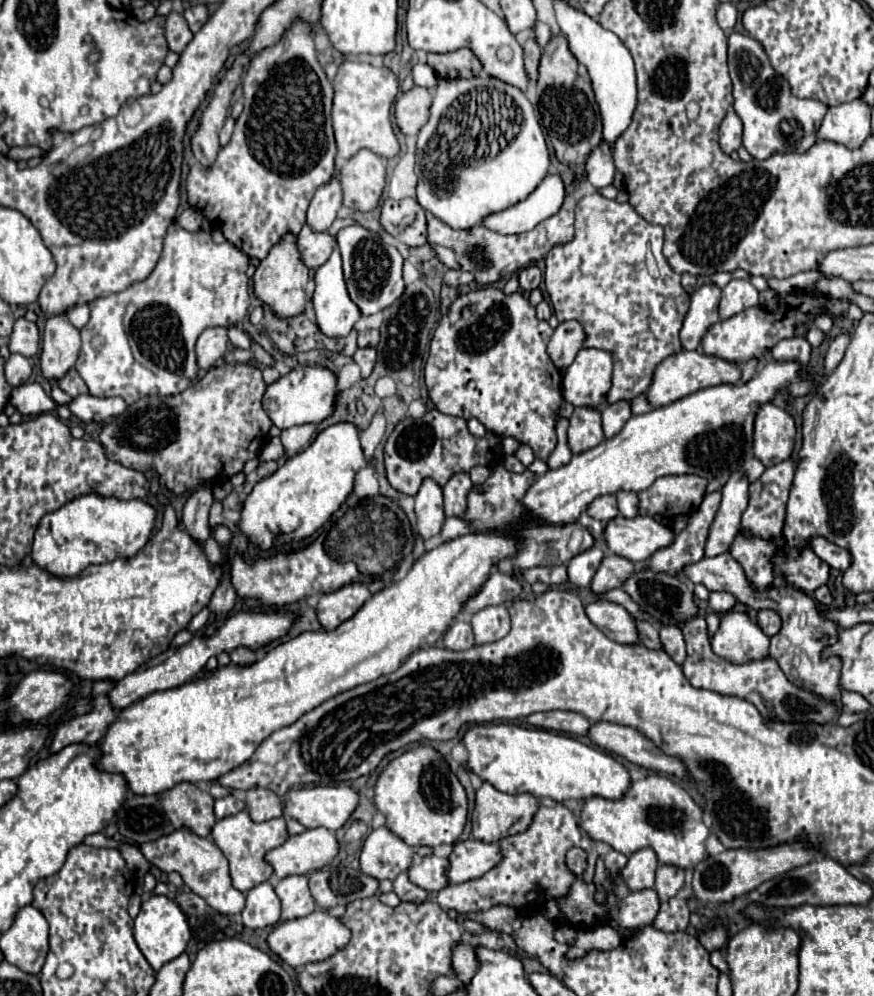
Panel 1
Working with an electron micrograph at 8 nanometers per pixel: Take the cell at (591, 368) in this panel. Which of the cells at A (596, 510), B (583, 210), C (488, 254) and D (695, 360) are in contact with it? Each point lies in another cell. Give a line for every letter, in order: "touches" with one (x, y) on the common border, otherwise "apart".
A: apart
B: touches (599, 348)
C: apart
D: apart

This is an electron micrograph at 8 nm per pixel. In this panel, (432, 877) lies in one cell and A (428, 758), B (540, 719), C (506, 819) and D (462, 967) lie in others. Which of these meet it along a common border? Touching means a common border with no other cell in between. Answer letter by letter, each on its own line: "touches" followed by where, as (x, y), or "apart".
A: touches (442, 844)
B: apart
C: apart
D: apart

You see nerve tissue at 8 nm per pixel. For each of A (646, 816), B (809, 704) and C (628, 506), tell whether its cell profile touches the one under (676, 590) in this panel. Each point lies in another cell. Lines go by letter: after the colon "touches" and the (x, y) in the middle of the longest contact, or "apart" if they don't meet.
A: apart
B: touches (687, 621)
C: apart

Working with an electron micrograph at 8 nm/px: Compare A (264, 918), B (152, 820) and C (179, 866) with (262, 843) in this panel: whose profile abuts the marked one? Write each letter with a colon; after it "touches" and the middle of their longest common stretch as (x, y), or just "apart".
A: touches (255, 886)
B: touches (212, 828)
C: touches (228, 865)

